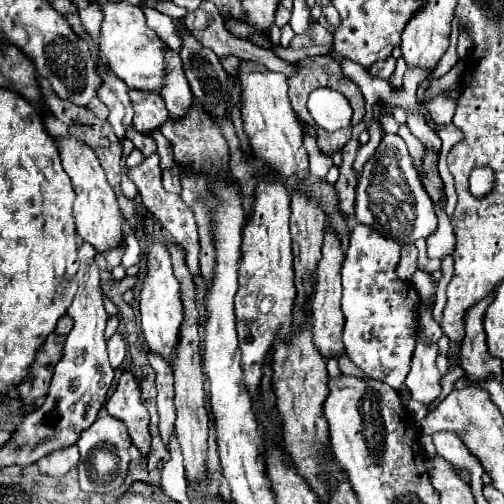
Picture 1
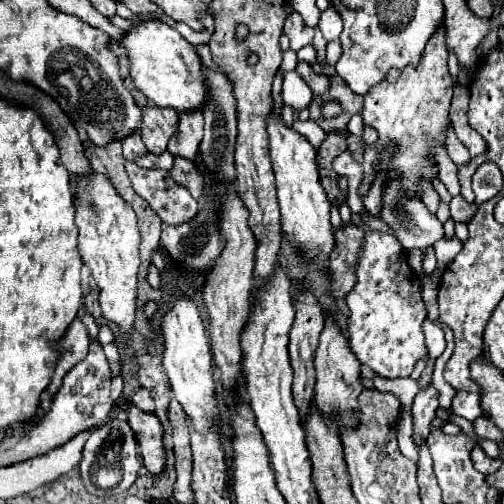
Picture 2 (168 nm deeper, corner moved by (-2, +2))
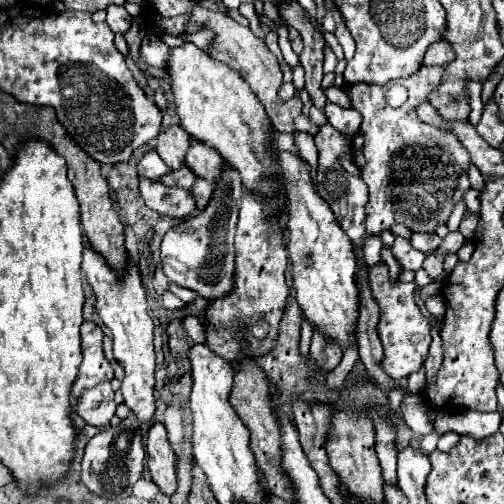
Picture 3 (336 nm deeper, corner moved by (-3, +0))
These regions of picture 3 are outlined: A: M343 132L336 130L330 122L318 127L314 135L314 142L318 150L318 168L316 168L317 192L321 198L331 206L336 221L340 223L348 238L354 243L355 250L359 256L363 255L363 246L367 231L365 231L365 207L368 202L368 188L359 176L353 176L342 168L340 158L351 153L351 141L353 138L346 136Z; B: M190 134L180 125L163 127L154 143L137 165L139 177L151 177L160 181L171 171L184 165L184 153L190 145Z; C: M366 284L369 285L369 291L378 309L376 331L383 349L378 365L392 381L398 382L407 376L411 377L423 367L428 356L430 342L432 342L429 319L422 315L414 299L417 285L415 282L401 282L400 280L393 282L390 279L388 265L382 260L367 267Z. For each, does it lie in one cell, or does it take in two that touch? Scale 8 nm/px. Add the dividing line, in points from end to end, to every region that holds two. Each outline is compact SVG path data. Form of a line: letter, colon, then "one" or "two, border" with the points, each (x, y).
A: one
B: two, border (151, 146), (159, 158), (171, 170)
C: one

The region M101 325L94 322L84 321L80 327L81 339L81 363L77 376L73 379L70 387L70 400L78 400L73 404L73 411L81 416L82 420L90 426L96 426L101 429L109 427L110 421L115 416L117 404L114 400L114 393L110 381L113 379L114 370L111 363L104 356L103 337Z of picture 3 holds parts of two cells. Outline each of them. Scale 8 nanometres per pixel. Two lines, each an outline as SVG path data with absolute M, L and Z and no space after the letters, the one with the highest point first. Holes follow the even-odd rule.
M84 321L80 327L81 363L77 376L70 387L70 400L79 398L81 391L103 381L113 379L114 370L111 363L104 356L101 325Z
M103 381L96 386L81 391L78 402L73 404L73 411L81 416L82 420L90 426L101 429L109 427L115 416L117 404L110 381Z

